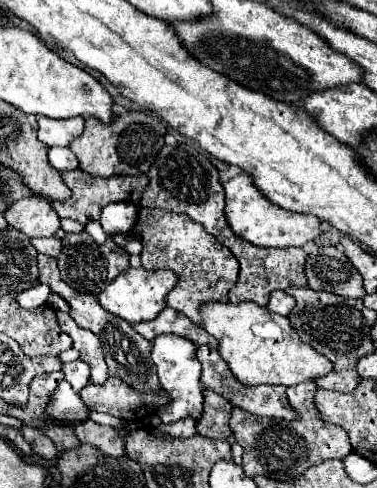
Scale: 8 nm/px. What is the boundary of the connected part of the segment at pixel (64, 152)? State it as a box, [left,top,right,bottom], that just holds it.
[50,147,80,173]

